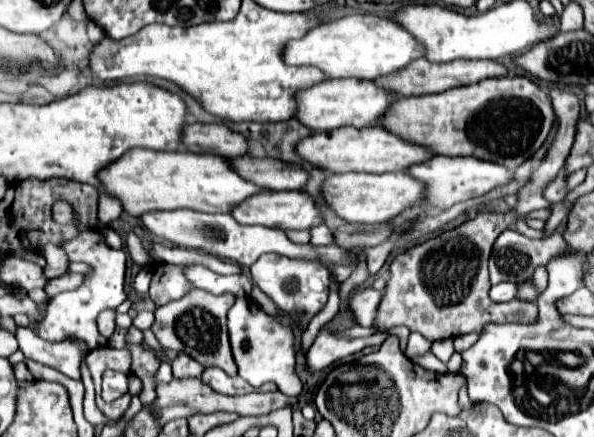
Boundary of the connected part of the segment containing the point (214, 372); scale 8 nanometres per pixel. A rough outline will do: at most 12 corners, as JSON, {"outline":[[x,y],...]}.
{"outline":[[206,367],[202,381],[222,395],[258,391],[242,377],[228,377],[218,367]]}

